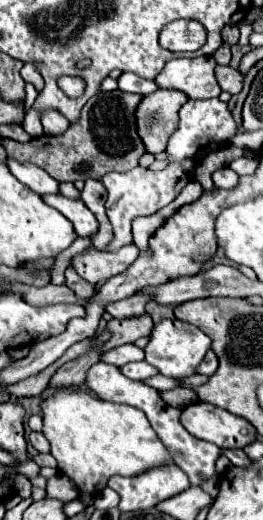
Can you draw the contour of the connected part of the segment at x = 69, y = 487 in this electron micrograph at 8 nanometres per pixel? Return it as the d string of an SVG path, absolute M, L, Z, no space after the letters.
M61 472L47 479L46 493L46 498L55 498L63 502L72 501L78 495L75 484Z

